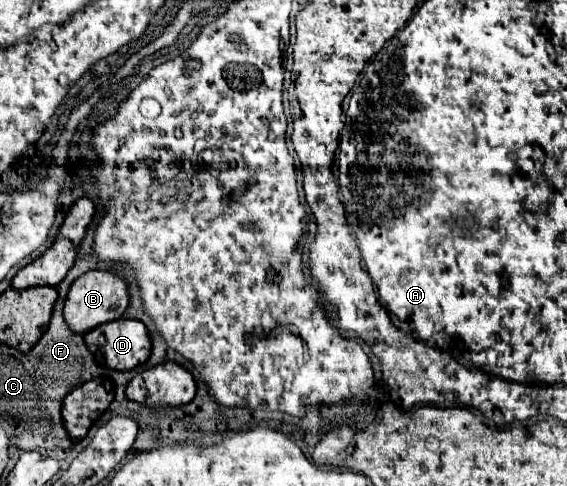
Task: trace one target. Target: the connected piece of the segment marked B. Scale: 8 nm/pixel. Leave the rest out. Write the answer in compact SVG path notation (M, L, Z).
M88 271L82 277L78 277L68 291L64 303L64 321L72 333L84 335L102 323L120 319L126 307L128 307L128 289L118 275L110 271Z

